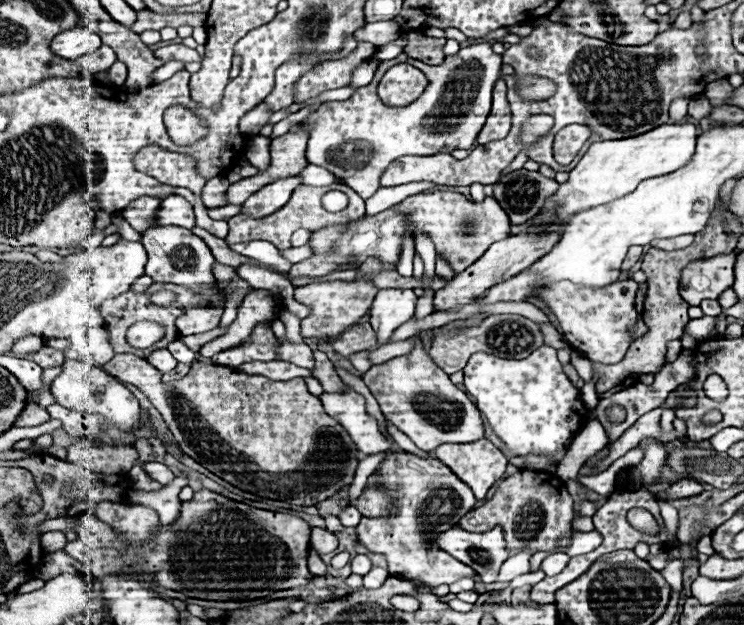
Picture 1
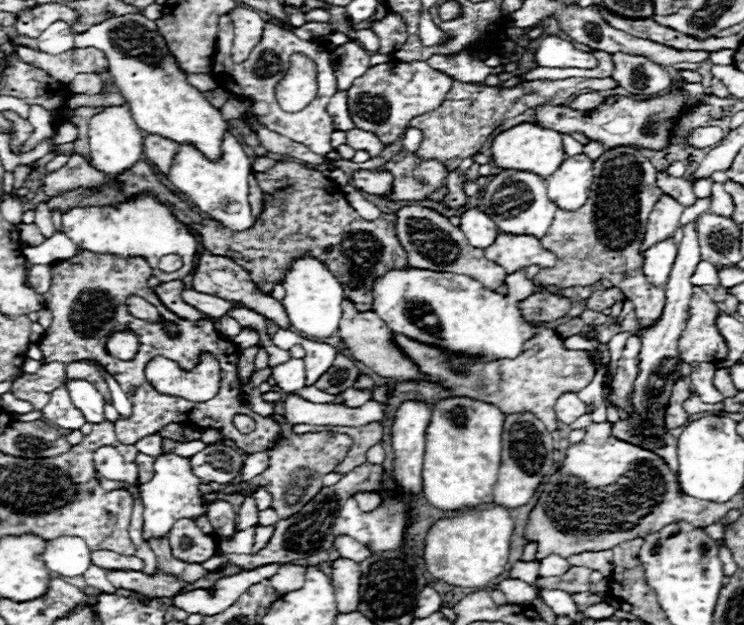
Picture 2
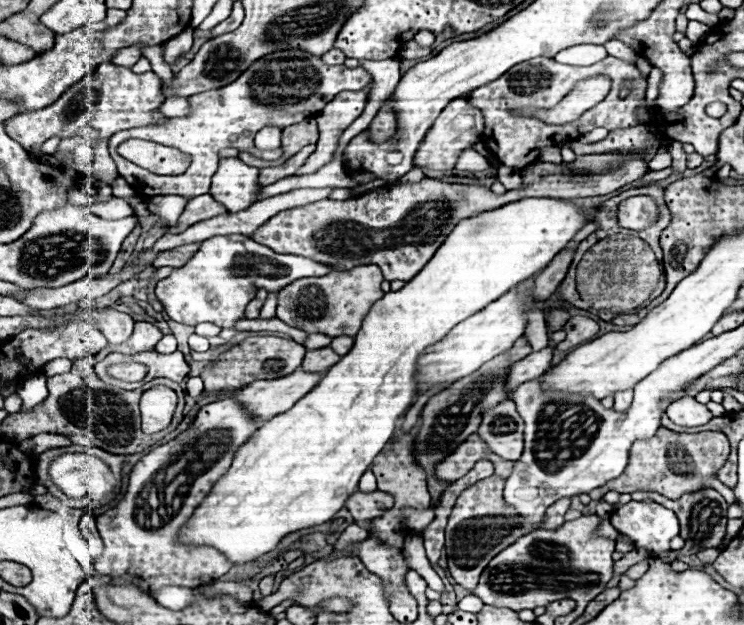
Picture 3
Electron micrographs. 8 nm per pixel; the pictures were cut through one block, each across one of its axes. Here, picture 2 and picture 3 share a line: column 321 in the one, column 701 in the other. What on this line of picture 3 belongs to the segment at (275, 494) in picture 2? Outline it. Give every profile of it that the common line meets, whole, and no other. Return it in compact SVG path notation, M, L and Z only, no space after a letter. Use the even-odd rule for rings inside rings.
M660 428L654 438L636 440L630 448L630 458L628 458L626 470L618 478L614 478L614 482L606 482L604 486L592 490L590 498L598 500L610 490L616 490L620 494L632 494L632 492L644 490L644 492L658 492L658 494L662 494L670 500L678 500L682 494L688 494L688 492L694 492L694 490L704 490L706 488L704 478L714 478L718 474L718 470L724 466L726 458L728 458L728 438L722 432L678 434L678 432L672 432L668 428Z

